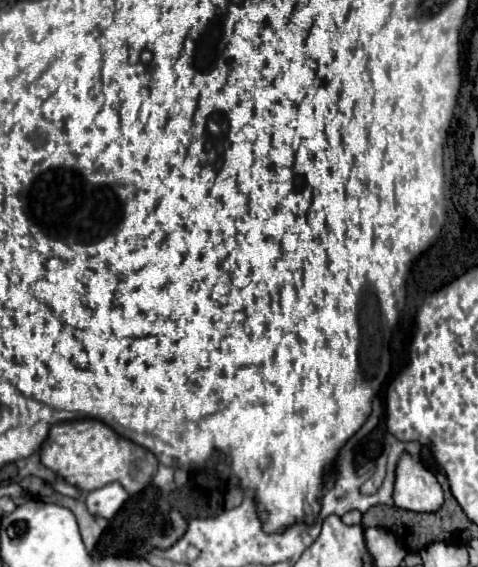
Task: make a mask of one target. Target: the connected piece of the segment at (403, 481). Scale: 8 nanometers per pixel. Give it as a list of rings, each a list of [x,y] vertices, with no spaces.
[[[408,454],[402,456],[396,468],[394,504],[412,512],[438,512],[444,504],[444,494],[436,476]]]

